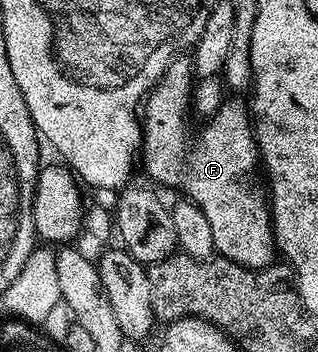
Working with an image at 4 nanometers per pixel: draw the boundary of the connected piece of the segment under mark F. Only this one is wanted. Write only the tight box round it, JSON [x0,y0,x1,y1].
[139,54,275,268]

